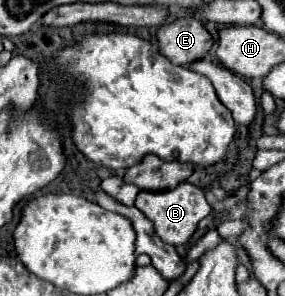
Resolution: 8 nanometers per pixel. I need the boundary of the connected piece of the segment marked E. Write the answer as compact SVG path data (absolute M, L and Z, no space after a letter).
M176 18L158 30L160 54L164 54L172 64L190 66L202 60L214 46L214 38L196 18Z

